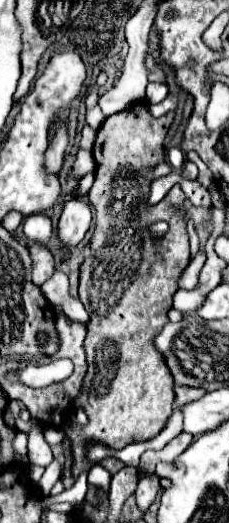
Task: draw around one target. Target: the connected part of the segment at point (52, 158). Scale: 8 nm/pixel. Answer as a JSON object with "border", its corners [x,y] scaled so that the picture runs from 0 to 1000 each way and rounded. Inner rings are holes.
{"border":[[[249,237],[249,252],[197,291],[197,321],[214,333],[258,333],[258,325],[275,317],[284,283],[293,283],[293,241]]]}

